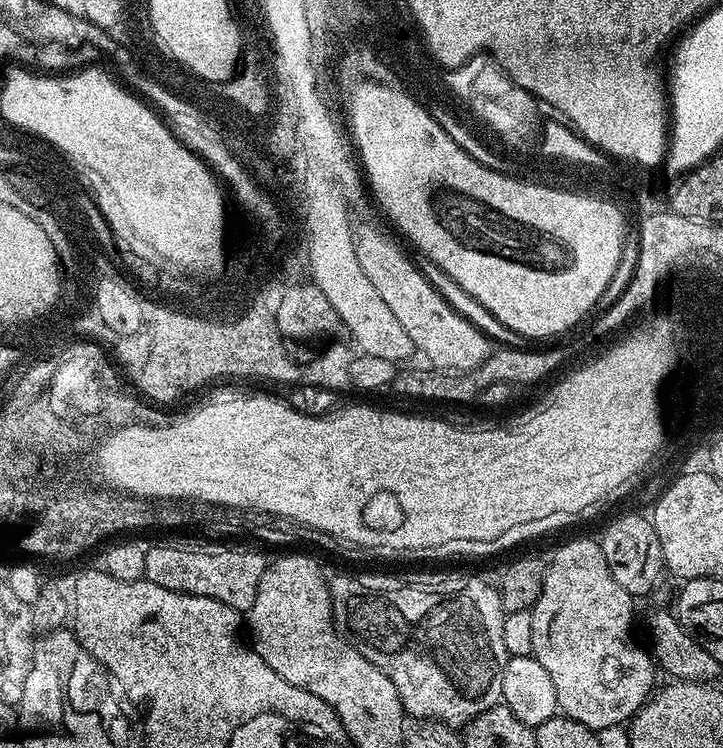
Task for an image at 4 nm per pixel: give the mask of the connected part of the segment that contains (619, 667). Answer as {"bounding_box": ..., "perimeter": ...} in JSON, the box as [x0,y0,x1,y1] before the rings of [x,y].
{"bounding_box":[530,539,658,730],"perimeter":[[[595,539],[568,540],[553,554],[552,561],[547,561],[542,594],[530,610],[534,626],[531,656],[554,682],[557,709],[587,728],[601,730],[627,725],[653,695],[652,683],[658,677],[658,669],[651,655],[645,649],[643,652],[632,637],[632,604],[633,596],[614,582],[614,574],[606,566],[606,554],[602,554]]]}

